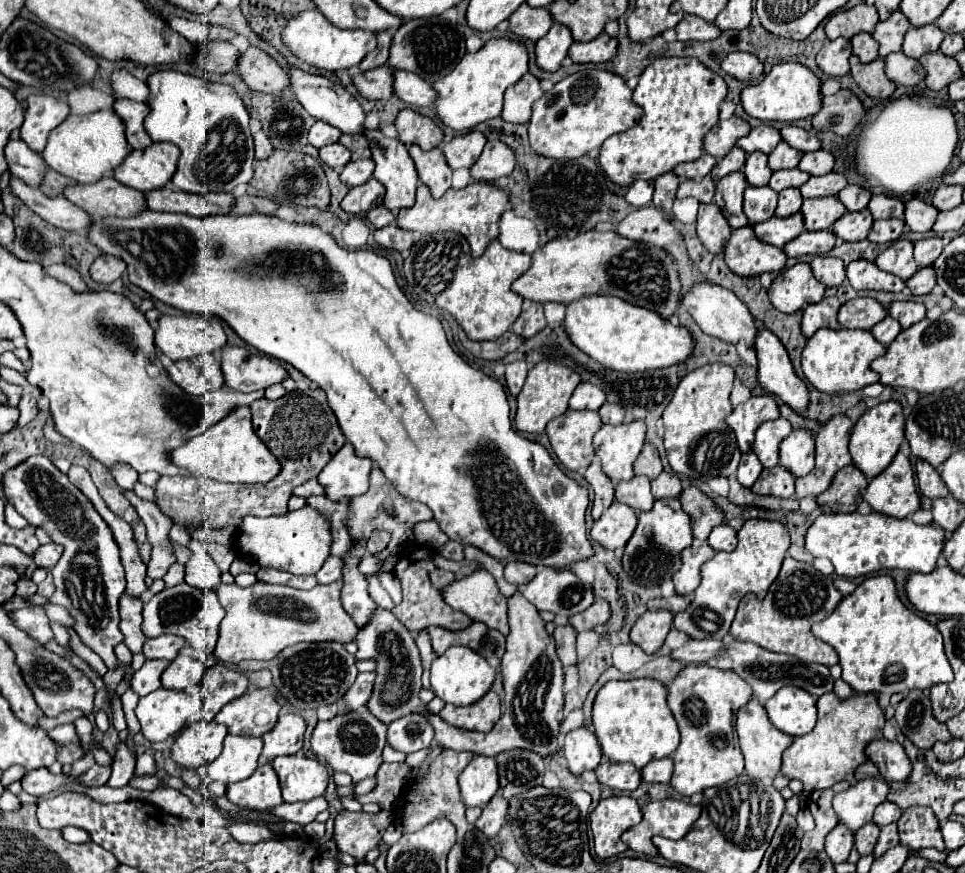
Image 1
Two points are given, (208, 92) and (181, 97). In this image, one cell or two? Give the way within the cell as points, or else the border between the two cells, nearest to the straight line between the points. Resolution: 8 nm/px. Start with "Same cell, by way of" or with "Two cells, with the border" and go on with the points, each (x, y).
Same cell, by way of (194, 94)

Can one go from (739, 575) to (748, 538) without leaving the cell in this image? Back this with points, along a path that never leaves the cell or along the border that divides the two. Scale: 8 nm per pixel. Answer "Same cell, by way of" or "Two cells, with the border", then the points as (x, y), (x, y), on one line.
Same cell, by way of (749, 558)

